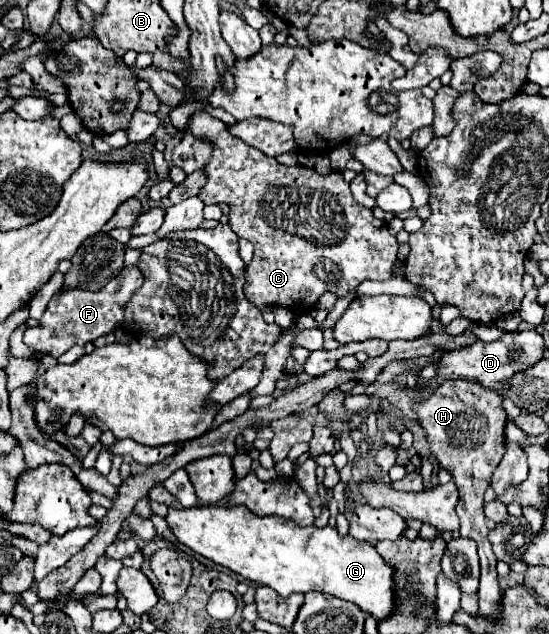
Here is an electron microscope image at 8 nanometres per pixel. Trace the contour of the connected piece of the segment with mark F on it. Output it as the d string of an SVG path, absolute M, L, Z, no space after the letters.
M133 265L133 267L121 269L121 275L111 279L97 293L83 291L83 289L71 289L71 291L57 293L51 299L45 315L41 317L41 325L25 331L25 337L23 337L25 345L31 347L35 353L59 357L73 345L83 347L85 343L89 343L89 341L93 341L105 333L115 331L123 321L123 305L141 287L141 283L143 283L143 275L137 269L137 265Z

